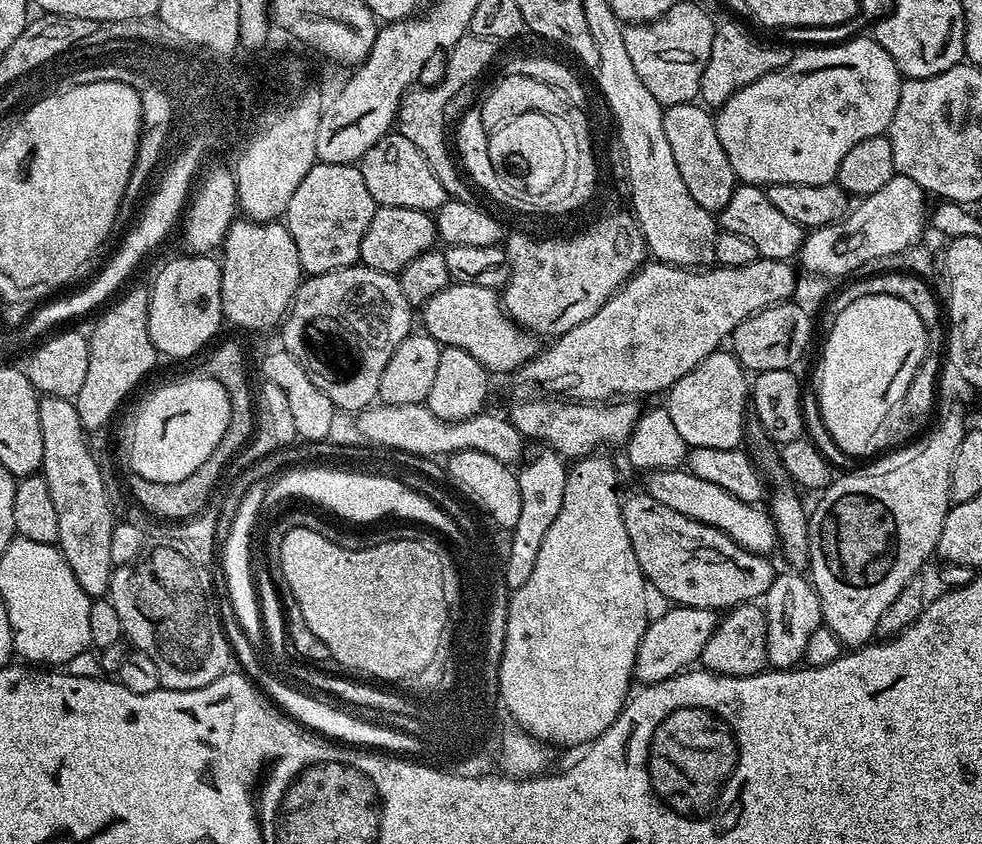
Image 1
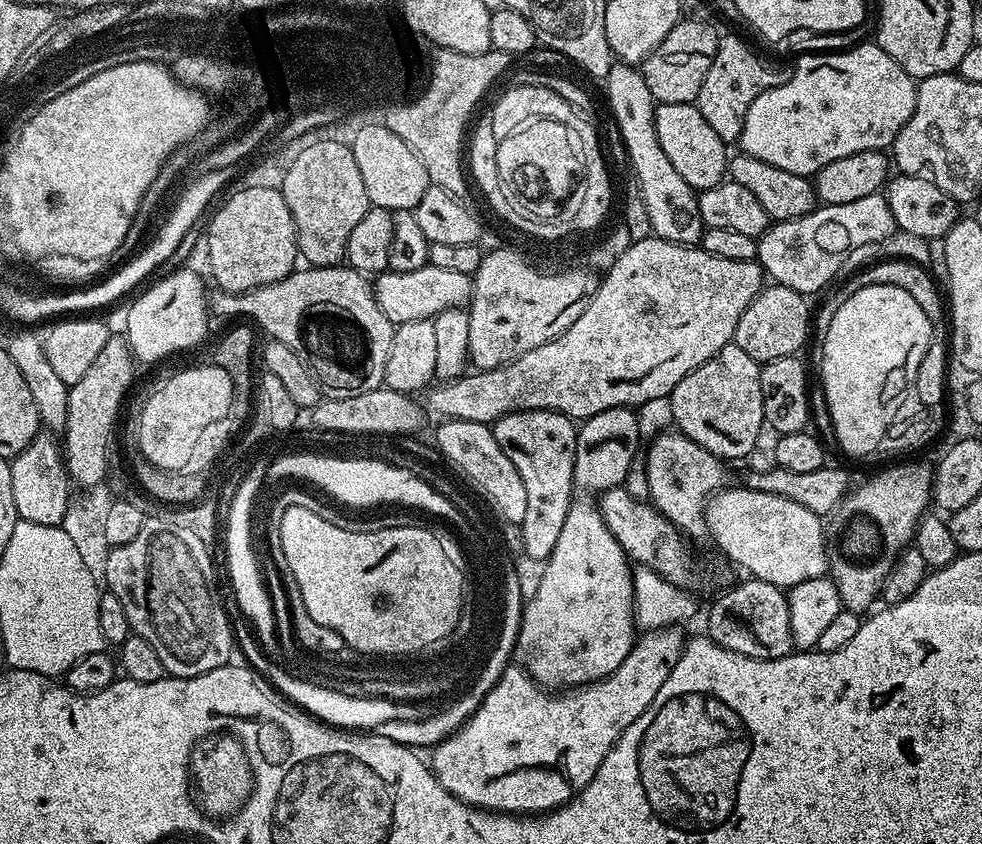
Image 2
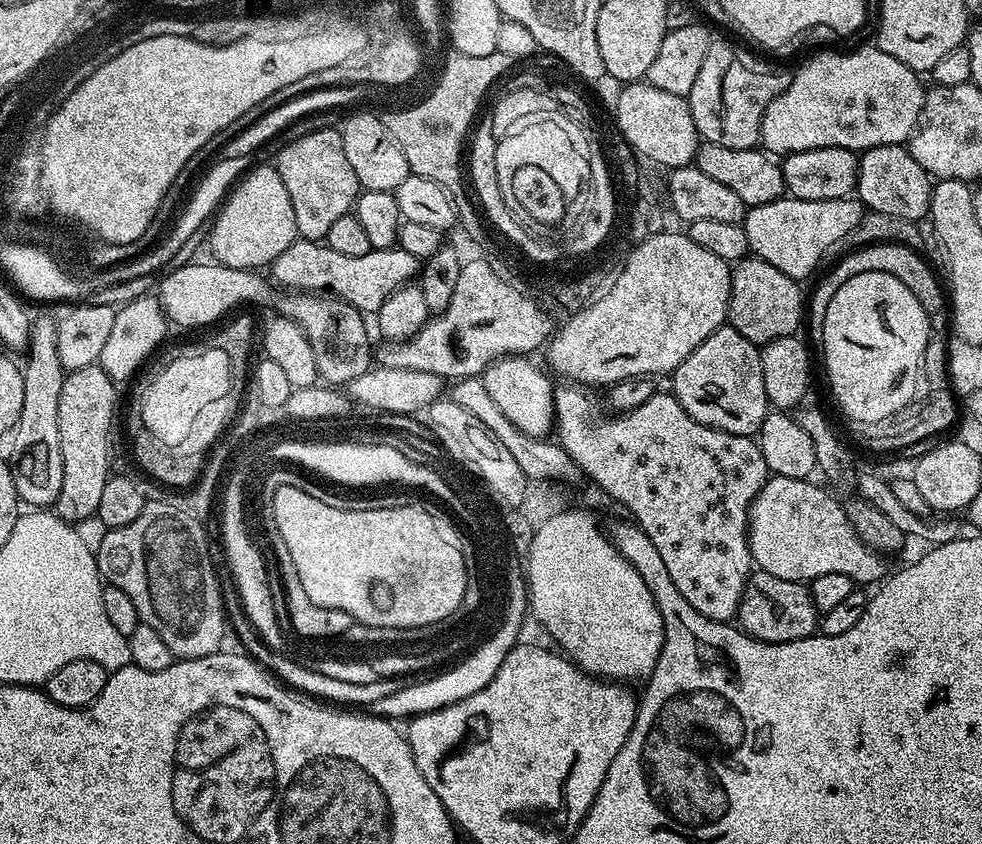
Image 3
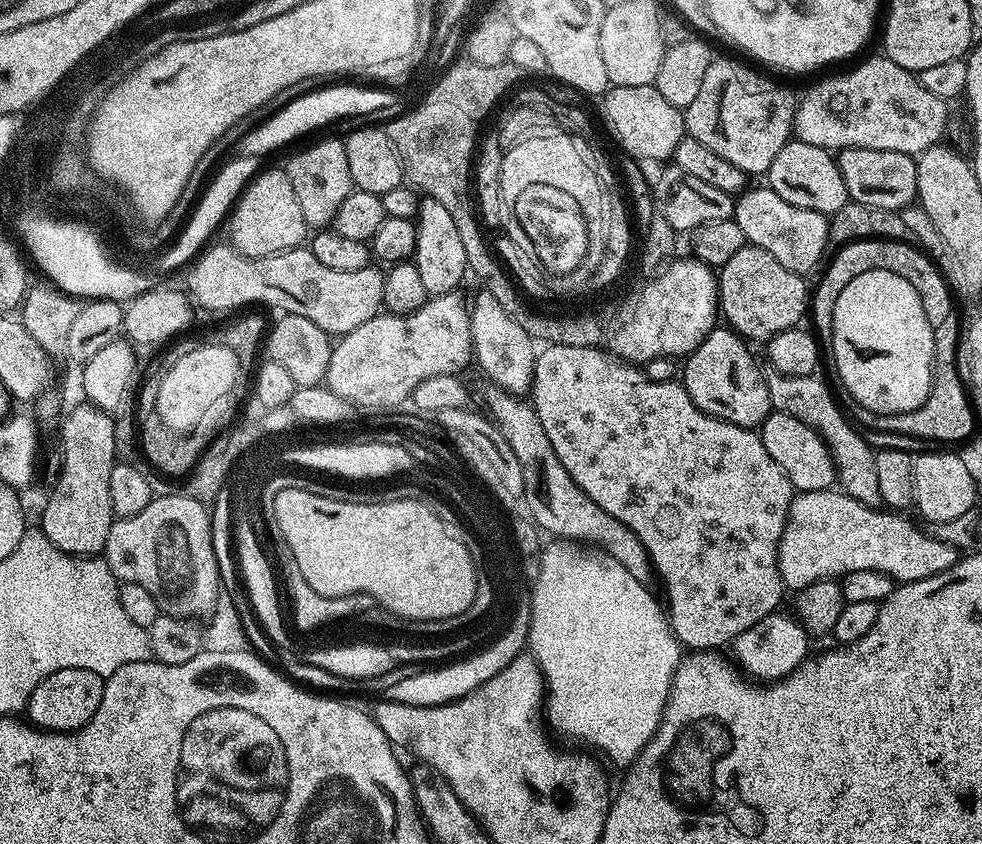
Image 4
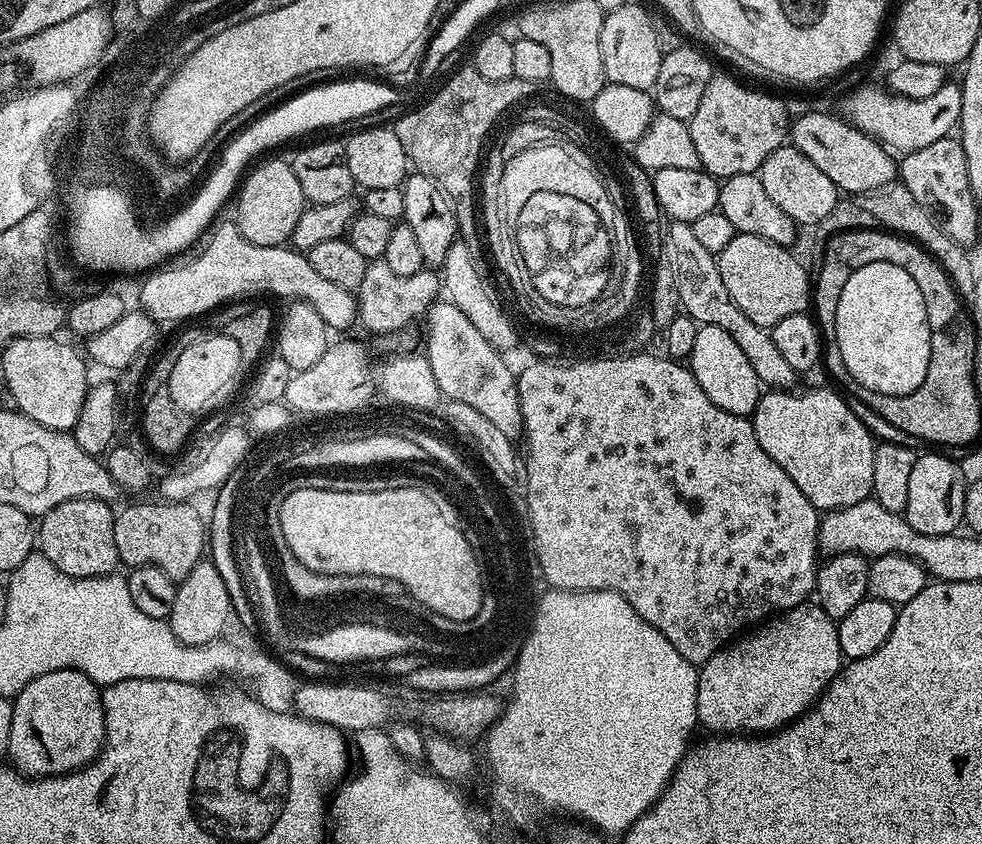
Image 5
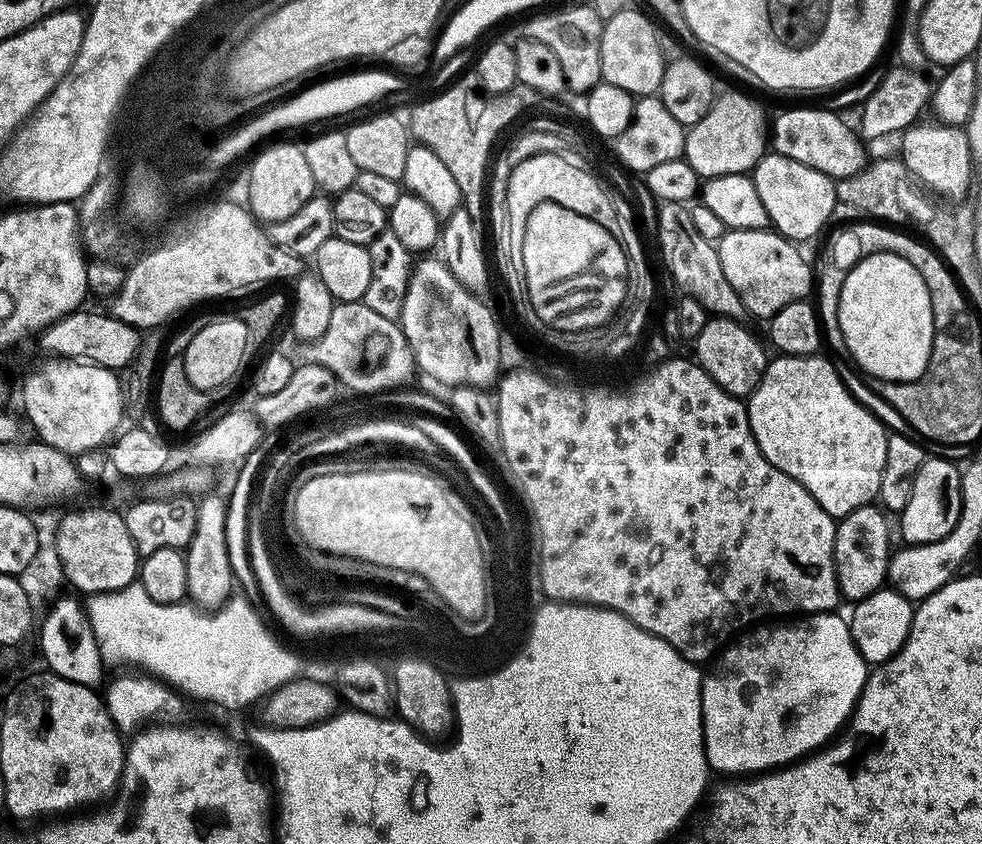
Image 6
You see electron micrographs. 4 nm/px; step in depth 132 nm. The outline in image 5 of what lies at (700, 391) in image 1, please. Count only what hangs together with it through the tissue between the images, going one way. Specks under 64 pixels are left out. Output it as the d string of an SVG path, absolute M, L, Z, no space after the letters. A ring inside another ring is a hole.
M699 325L697 338L690 357L690 367L698 386L706 390L706 398L714 402L722 410L726 410L735 416L751 417L756 411L762 395L762 385L758 374L754 374L754 366L742 354L742 346L722 330L722 326Z

